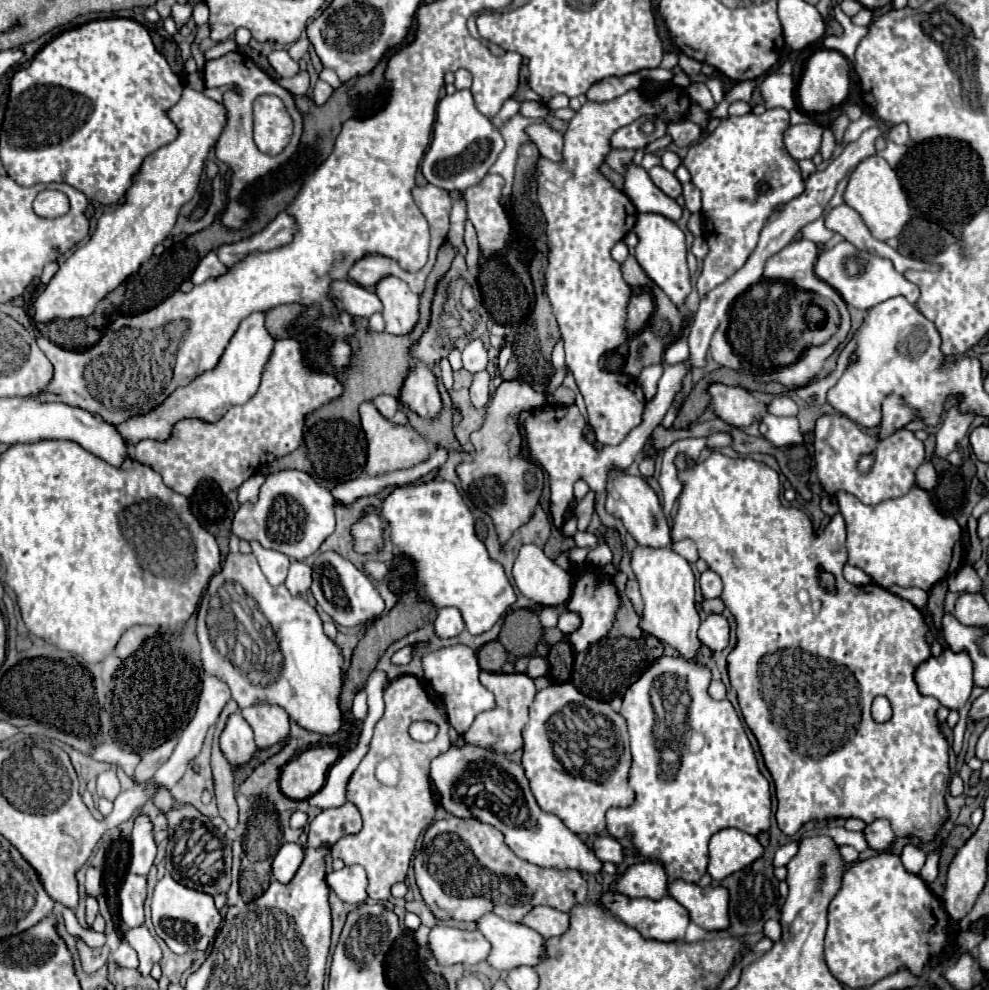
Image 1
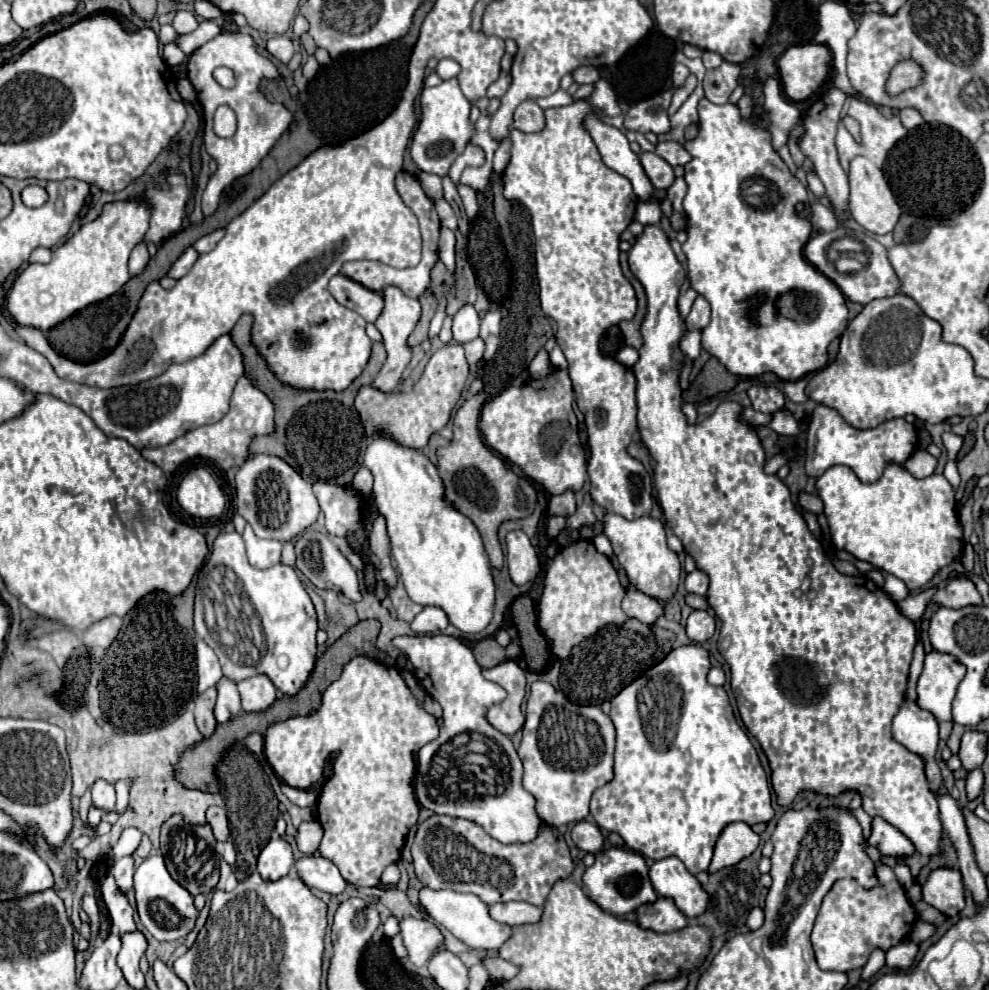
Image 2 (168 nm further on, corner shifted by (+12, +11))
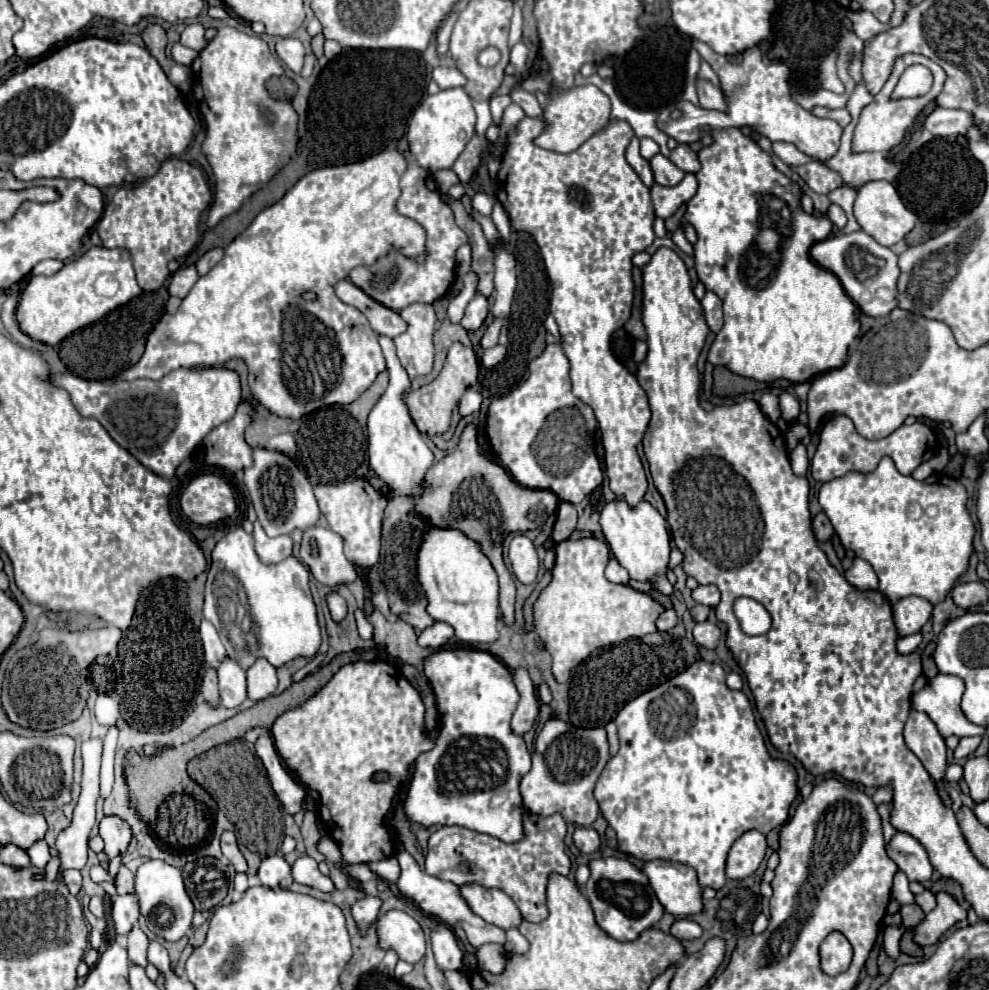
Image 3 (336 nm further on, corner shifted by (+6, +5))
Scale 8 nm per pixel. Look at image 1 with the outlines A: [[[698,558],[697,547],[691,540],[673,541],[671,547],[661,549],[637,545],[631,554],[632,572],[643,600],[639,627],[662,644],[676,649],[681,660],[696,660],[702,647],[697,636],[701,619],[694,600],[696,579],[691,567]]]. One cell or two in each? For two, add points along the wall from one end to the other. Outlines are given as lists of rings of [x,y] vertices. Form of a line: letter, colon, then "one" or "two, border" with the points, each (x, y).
A: two, border (670, 548), (680, 554), (690, 564)

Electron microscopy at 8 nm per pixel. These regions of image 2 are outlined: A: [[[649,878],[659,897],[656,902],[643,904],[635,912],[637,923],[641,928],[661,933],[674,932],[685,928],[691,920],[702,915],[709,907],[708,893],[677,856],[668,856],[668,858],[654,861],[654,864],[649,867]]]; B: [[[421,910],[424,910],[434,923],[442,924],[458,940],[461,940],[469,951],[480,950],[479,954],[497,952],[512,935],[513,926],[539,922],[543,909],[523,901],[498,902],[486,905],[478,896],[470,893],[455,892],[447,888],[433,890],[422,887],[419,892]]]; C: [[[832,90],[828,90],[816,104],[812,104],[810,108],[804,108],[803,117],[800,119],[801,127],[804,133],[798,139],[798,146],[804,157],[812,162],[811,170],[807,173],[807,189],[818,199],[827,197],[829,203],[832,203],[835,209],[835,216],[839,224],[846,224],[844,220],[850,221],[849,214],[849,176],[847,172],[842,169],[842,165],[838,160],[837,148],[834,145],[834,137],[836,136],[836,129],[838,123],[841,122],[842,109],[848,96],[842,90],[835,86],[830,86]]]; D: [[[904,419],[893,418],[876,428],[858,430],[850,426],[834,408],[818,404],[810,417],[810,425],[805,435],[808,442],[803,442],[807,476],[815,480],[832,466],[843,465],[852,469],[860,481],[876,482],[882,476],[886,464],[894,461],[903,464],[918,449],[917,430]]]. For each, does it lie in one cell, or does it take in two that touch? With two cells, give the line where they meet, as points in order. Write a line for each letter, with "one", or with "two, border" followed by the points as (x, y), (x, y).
A: two, border (659, 897), (669, 897), (690, 921)
B: two, border (488, 905), (487, 911), (494, 919), (512, 927)
C: two, border (811, 170), (823, 185), (826, 196)
D: one

